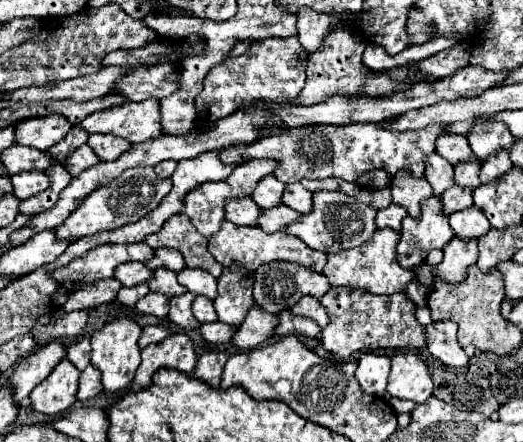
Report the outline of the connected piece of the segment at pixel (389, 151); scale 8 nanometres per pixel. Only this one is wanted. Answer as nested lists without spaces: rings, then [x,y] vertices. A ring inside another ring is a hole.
[[[476,120],[456,122],[456,124],[428,124],[428,128],[418,132],[388,132],[378,124],[352,124],[352,126],[302,126],[276,136],[268,136],[264,140],[256,140],[248,146],[232,146],[220,152],[224,164],[236,164],[236,160],[248,162],[248,158],[272,158],[280,164],[272,176],[280,182],[298,182],[302,178],[342,178],[346,182],[356,182],[362,174],[372,170],[386,170],[394,176],[398,170],[408,168],[414,176],[424,176],[424,158],[434,150],[436,138],[440,132],[458,132],[468,134]]]

